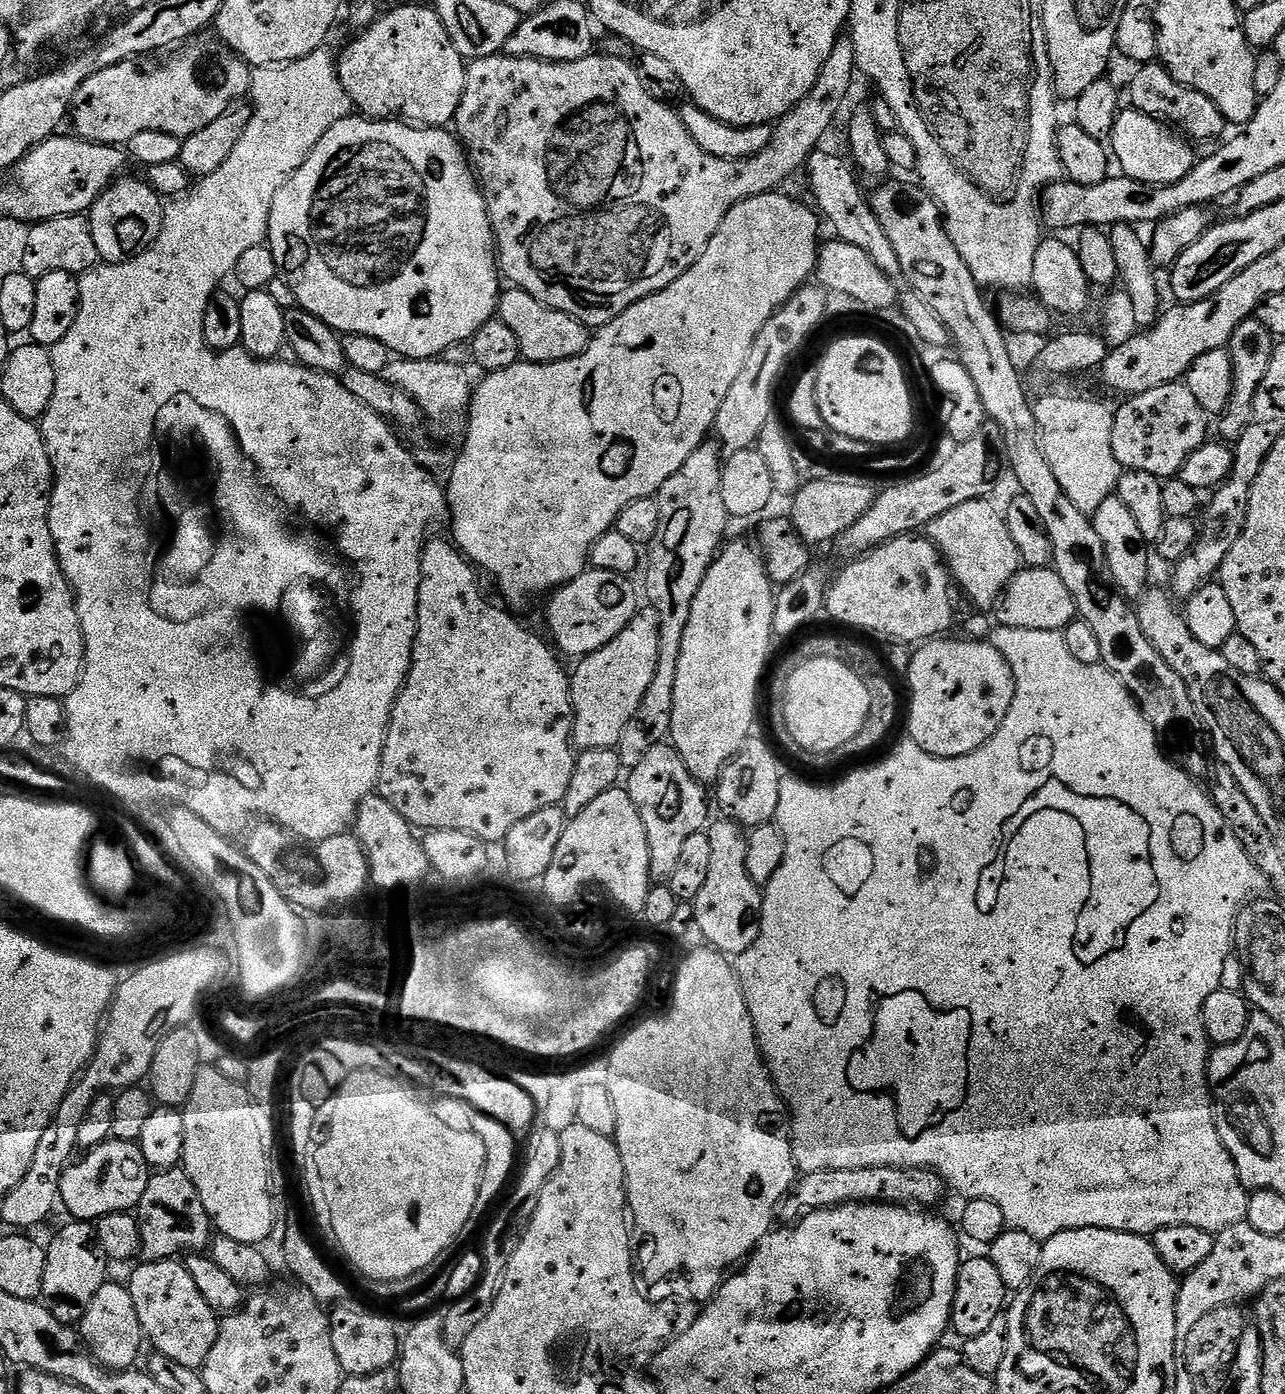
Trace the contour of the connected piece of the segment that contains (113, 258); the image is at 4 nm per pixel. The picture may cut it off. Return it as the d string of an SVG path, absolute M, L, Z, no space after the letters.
M128 175L113 180L112 185L92 203L87 217L101 261L110 264L121 264L139 252L145 252L162 230L165 201L159 192L152 189L147 179L135 180Z

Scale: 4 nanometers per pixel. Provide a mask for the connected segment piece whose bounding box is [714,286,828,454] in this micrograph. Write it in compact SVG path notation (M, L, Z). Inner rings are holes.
M805 286L776 310L766 326L762 326L750 350L750 358L746 358L746 366L742 366L742 374L734 378L734 386L730 386L730 394L726 394L722 410L718 410L714 436L725 453L741 452L755 445L763 426L773 419L772 391L775 390L788 359L807 342L808 335L823 322L827 312L825 289Z

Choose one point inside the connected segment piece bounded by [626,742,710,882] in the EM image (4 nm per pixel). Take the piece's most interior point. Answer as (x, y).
(674, 807)

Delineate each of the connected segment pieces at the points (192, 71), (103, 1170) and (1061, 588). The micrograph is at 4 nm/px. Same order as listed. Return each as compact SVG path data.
M193 38L177 47L171 54L165 55L164 61L159 64L156 58L140 58L137 60L127 60L126 62L118 62L118 66L110 66L106 70L98 70L94 74L90 74L90 78L86 78L86 82L80 84L80 89L76 92L75 98L72 100L72 110L70 113L70 124L73 124L75 135L82 140L89 140L95 144L114 144L117 146L127 145L130 138L134 138L134 134L142 134L142 130L158 130L166 134L174 134L181 138L194 134L198 130L202 130L202 126L210 126L210 122L214 122L214 118L219 118L221 114L226 114L226 110L231 108L233 104L243 101L252 90L252 68L241 56L234 50L230 50L228 45L219 38L211 38L212 40L204 40L205 38Z
M106 1139L87 1149L79 1159L68 1165L60 1183L60 1204L76 1222L95 1222L106 1214L132 1212L139 1209L150 1169L139 1143L130 1140Z
M1021 567L1020 572L1008 584L1008 590L1001 596L994 609L994 620L1002 628L1021 628L1022 630L1064 630L1078 613L1076 603L1066 590L1066 582L1056 572L1055 568Z

